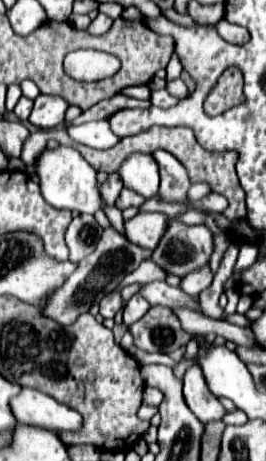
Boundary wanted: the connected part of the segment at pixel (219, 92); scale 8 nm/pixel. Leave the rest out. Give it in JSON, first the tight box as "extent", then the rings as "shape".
{"extent":[206,67,244,117],"shape":[[[228,67],[224,75],[218,79],[214,91],[206,97],[206,113],[210,117],[220,115],[228,107],[236,107],[244,101],[244,80],[238,67]]]}

